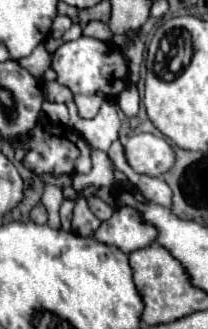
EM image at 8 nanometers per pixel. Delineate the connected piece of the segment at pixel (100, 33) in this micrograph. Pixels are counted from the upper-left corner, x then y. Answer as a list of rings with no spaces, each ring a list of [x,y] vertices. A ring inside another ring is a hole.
[[[90,20],[86,26],[84,26],[84,34],[90,36],[90,38],[96,38],[96,40],[102,40],[102,42],[112,42],[112,32],[108,30],[108,26],[100,20]]]

